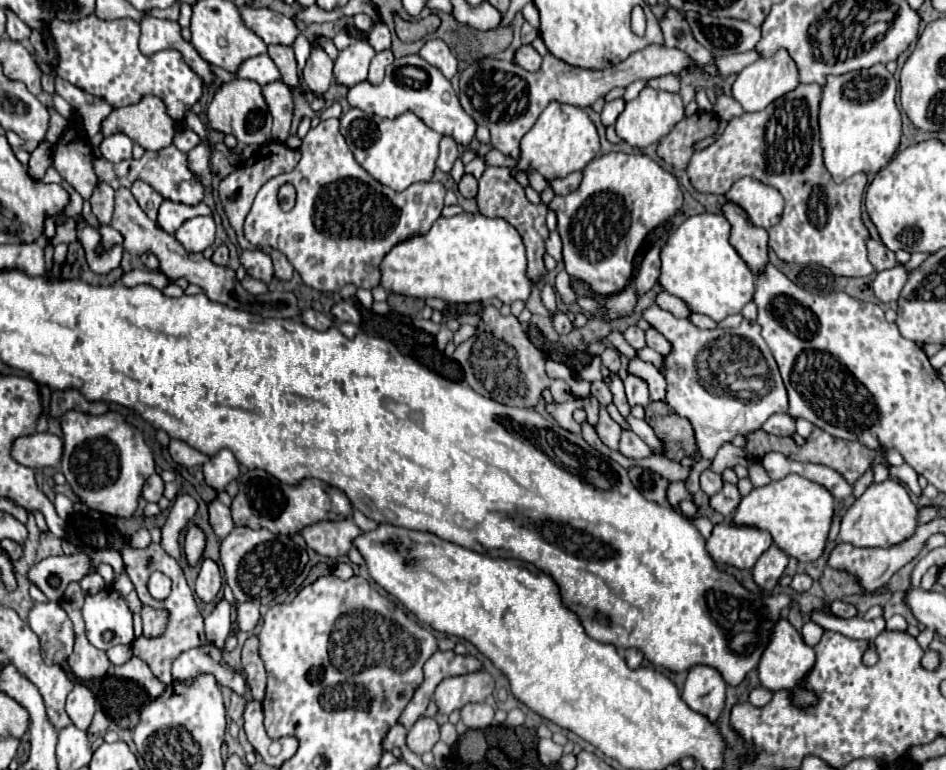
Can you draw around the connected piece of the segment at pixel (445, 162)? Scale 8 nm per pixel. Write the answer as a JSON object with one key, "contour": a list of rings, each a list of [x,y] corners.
{"contour":[[[442,138],[442,142],[440,142],[440,156],[438,156],[438,168],[442,172],[450,172],[458,156],[460,156],[460,152],[458,152],[456,142],[452,138]]]}

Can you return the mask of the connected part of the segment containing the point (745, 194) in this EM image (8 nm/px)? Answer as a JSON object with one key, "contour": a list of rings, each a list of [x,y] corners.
{"contour":[[[750,176],[738,180],[726,194],[726,200],[742,206],[750,220],[762,228],[778,224],[784,210],[782,194],[776,188],[766,186],[764,182],[758,182]]]}

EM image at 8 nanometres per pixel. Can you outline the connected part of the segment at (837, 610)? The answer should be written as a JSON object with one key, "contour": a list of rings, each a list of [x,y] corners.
{"contour":[[[838,600],[832,602],[830,612],[834,616],[838,616],[838,618],[854,618],[854,616],[858,616],[858,610],[852,604],[844,604],[844,602],[838,602]]]}

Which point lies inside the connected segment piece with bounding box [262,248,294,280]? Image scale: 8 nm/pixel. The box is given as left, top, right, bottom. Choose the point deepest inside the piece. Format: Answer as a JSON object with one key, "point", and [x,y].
{"point":[283,269]}

